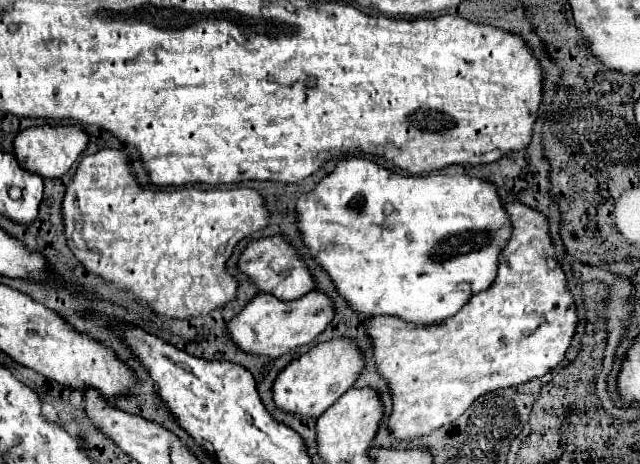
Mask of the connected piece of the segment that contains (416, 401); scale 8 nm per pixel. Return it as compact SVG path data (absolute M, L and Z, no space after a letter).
M507 203L505 205L505 211L507 211L507 217L511 221L511 239L507 241L507 245L503 247L503 251L499 253L499 267L497 267L497 277L495 281L491 283L489 289L481 291L481 293L475 293L463 307L459 313L455 313L453 317L441 321L441 323L435 323L435 325L411 325L407 321L399 321L399 317L371 317L365 321L365 327L369 331L369 337L373 341L373 355L375 355L375 369L377 373L387 381L387 389L389 389L389 395L391 395L391 401L393 401L393 407L391 407L391 415L387 419L387 431L393 435L393 439L399 439L399 441L411 441L411 439L417 439L417 437L423 437L423 435L429 435L431 431L439 429L441 425L447 425L451 421L455 421L479 395L483 393L489 393L489 391L495 391L495 389L505 389L505 387L515 387L515 385L521 385L521 383L527 383L529 379L533 377L543 377L549 369L557 367L563 357L565 357L565 351L571 343L571 337L575 333L575 325L577 325L577 313L575 313L575 303L565 287L565 273L561 271L561 265L555 257L555 249L551 245L551 239L549 239L549 227L547 227L547 219L537 213L535 209L527 207L527 205L521 205L521 203Z

